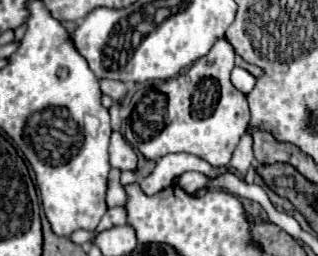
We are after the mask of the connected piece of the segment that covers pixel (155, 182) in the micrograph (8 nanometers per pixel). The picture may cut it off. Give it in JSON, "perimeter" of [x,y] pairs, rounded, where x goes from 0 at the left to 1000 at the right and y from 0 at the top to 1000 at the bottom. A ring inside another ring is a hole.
{"perimeter":[[[547,598],[547,605],[516,605],[484,668],[440,699],[440,738],[459,754],[459,762],[491,762],[503,754],[509,738],[522,738],[528,723],[541,723],[547,691],[566,691],[572,676],[585,668],[623,668],[660,699],[673,691],[692,691],[704,676],[717,676],[717,652],[673,652],[610,605],[585,605],[585,598]]]}

